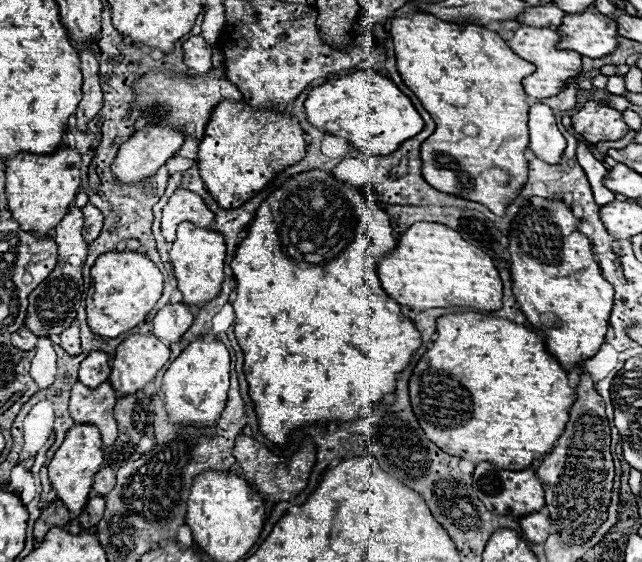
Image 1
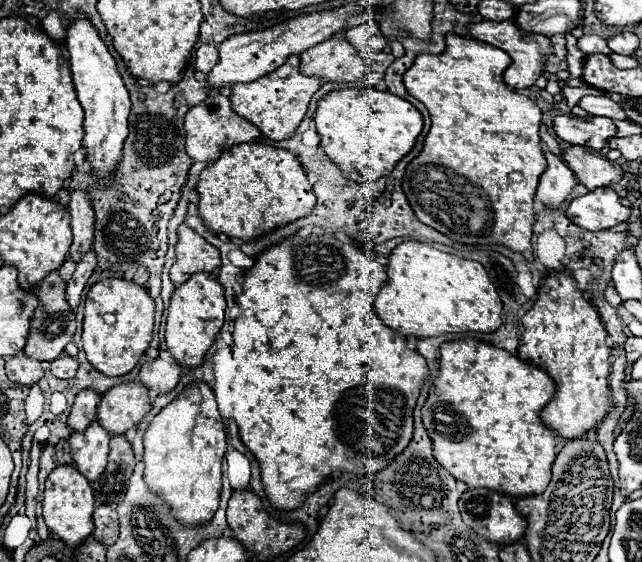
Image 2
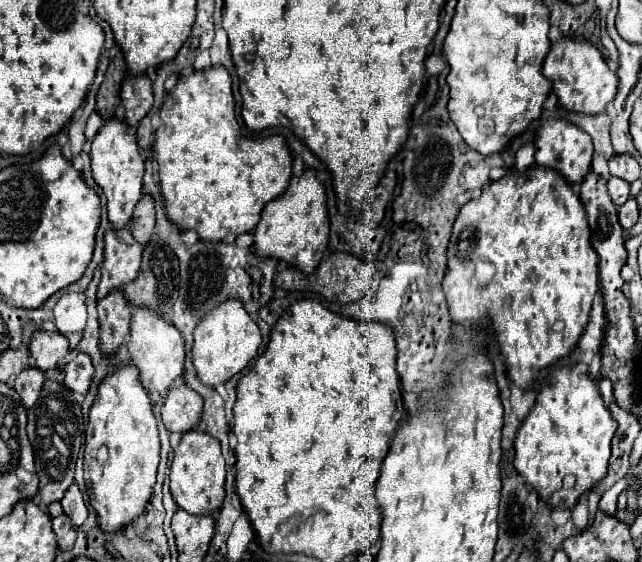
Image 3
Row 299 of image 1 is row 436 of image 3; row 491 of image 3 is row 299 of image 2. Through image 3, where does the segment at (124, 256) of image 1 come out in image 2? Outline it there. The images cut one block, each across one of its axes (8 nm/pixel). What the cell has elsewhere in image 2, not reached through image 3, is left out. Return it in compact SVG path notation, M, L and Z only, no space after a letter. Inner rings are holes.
M106 278L90 288L84 304L82 340L86 358L96 370L100 370L106 376L128 374L146 352L152 340L152 330L154 330L154 300L150 298L144 286L138 286L136 282L124 278ZM106 312L116 314L114 324L106 324L102 320Z

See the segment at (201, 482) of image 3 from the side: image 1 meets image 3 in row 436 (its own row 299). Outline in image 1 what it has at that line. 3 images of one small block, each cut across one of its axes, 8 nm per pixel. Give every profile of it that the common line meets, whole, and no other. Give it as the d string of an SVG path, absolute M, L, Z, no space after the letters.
M182 222L178 226L178 238L170 250L170 262L174 268L174 278L178 282L178 290L184 294L182 298L184 304L188 306L208 304L218 296L224 282L224 272L222 272L224 256L226 256L226 244L222 234L192 226L190 222Z

